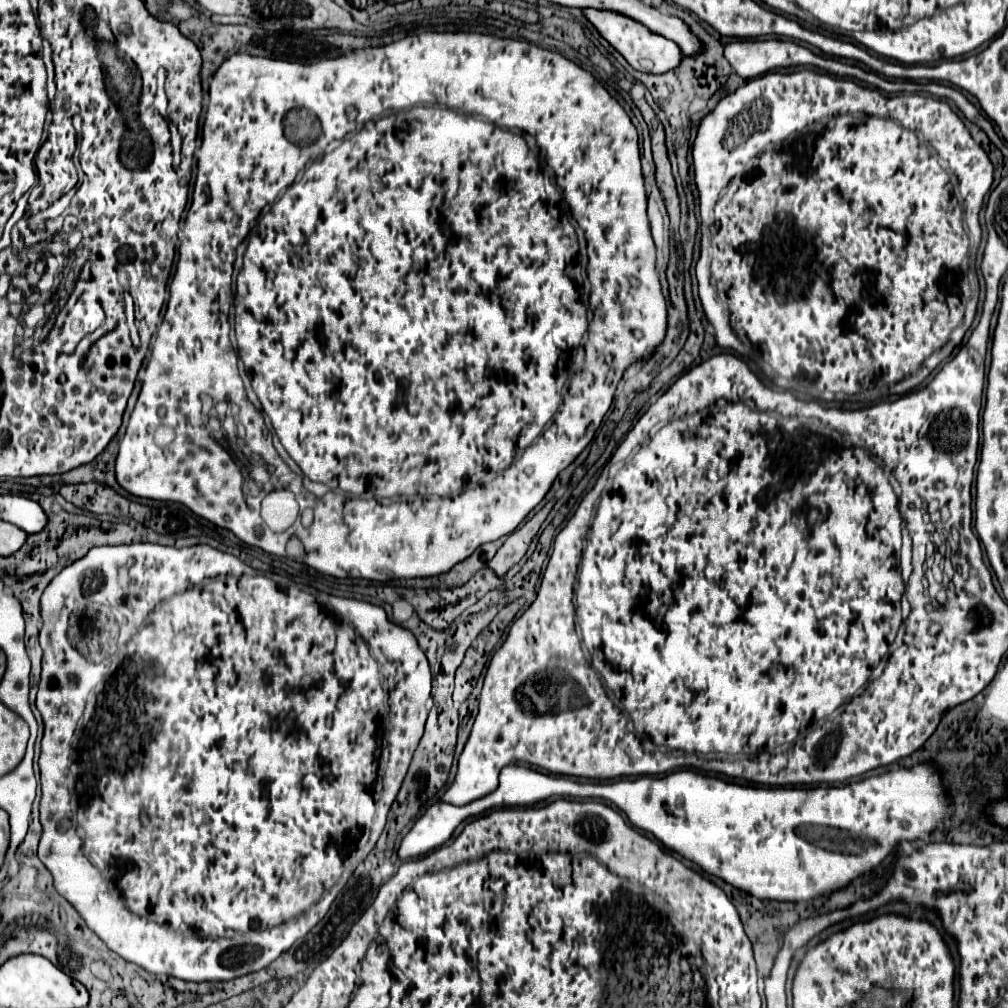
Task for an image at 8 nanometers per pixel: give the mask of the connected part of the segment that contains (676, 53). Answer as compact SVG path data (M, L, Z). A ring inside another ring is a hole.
M582 10L584 16L594 24L594 28L600 32L600 36L604 40L608 40L626 60L628 64L634 68L634 70L640 70L640 72L652 72L652 74L662 74L662 72L668 72L668 70L674 70L680 60L682 60L682 52L680 48L670 42L668 38L660 36L660 34L654 34L650 32L646 26L642 26L640 22L628 18L628 16L622 16L622 14L616 14L612 10Z

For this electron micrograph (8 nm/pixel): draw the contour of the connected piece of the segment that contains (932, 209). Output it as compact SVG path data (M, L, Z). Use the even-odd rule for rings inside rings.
M814 70L790 74L768 72L724 96L716 108L702 118L692 146L692 158L700 210L708 210L708 230L704 230L706 238L700 244L700 258L696 262L698 294L704 314L716 330L716 344L720 348L734 350L742 358L756 362L764 376L784 390L824 400L842 398L842 402L854 396L862 398L864 394L864 398L874 402L880 396L906 394L920 386L936 364L942 364L962 342L964 332L972 326L979 302L972 294L968 272L974 260L972 244L976 244L978 254L982 240L979 213L984 206L984 196L994 182L994 166L988 154L972 140L962 118L946 102L920 93L888 98L874 88L844 78L830 78L830 74ZM938 158L944 158L950 172L958 176L958 190Z

